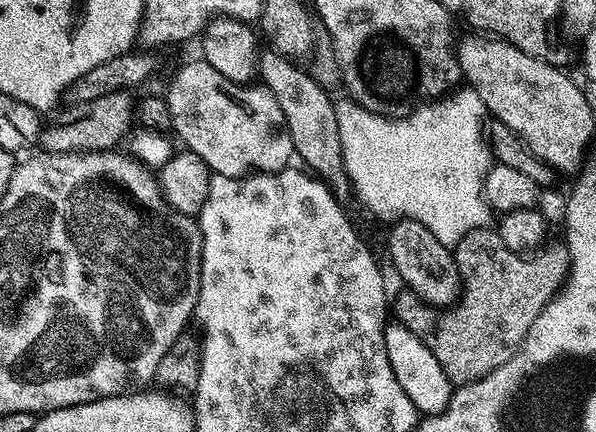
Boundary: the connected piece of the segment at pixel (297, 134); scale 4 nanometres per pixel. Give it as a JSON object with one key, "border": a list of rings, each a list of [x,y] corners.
{"border":[[[268,48],[260,55],[258,78],[271,91],[282,108],[282,116],[286,116],[288,131],[292,137],[292,149],[297,159],[301,158],[313,175],[319,176],[326,183],[328,191],[340,203],[353,201],[352,181],[344,167],[344,149],[338,136],[338,120],[336,119],[336,102],[310,75],[291,58],[284,57]]]}

